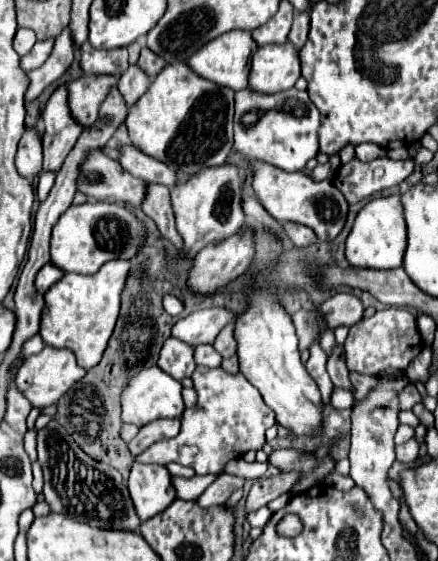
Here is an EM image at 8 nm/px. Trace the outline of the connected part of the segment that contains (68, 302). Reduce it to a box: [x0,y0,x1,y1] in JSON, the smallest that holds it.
[42,260,132,370]

